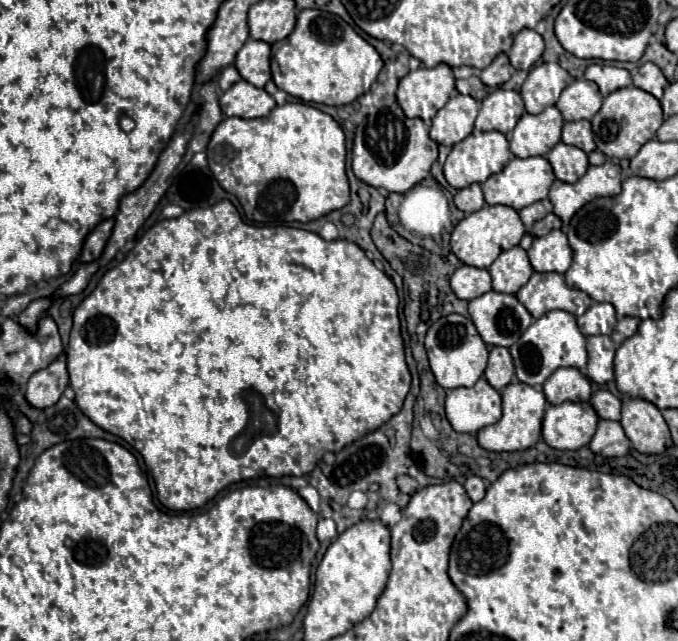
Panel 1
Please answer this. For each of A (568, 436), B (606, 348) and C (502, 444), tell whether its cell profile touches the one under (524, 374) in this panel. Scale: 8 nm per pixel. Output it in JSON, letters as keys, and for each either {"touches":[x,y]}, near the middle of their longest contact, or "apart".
{"A":"apart","B":{"touches":[587,353]},"C":{"touches":[528,383]}}

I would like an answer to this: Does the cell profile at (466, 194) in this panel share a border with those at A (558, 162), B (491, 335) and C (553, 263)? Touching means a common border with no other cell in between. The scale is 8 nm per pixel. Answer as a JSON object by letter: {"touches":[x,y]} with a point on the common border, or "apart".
{"A":"apart","B":"apart","C":"apart"}

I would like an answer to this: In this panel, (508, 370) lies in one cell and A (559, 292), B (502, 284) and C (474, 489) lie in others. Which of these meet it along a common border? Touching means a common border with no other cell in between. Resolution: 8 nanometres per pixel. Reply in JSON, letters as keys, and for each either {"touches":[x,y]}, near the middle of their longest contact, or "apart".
{"A":"apart","B":"apart","C":"apart"}

